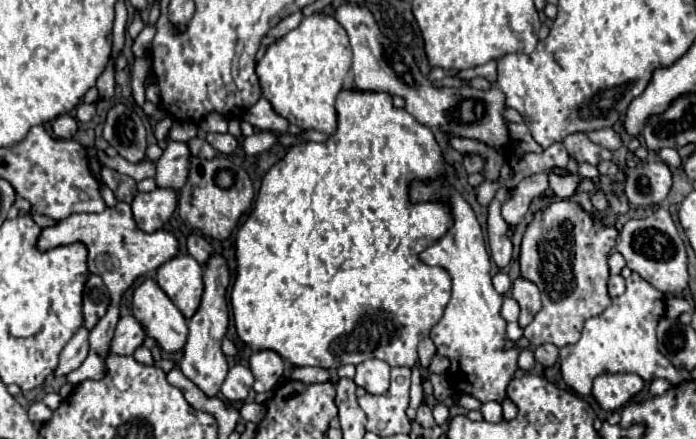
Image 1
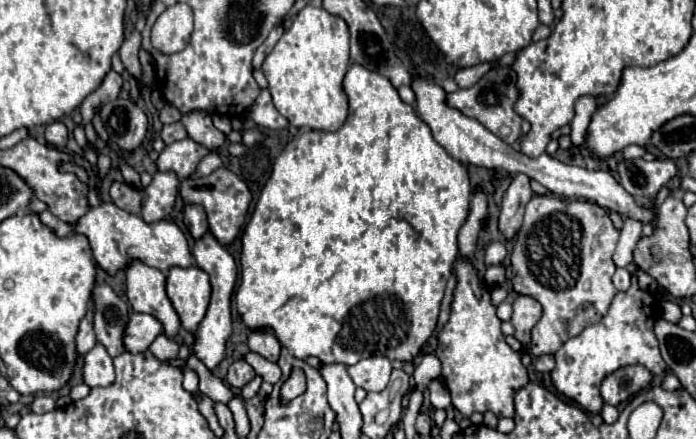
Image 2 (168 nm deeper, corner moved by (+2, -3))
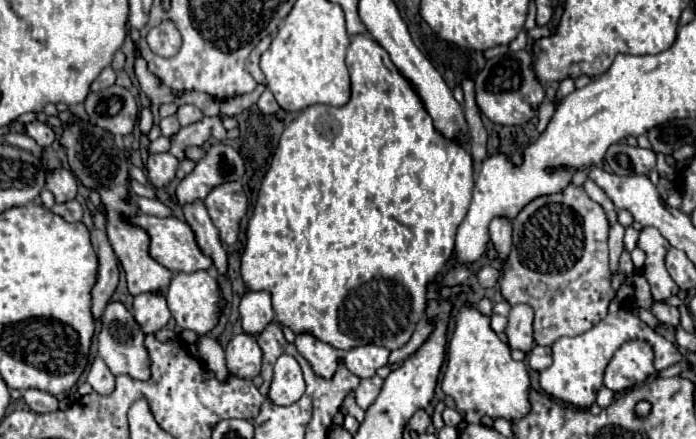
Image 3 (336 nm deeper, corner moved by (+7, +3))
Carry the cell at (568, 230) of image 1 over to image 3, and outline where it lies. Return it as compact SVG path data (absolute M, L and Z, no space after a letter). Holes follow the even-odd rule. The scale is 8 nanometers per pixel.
M569 184L565 190L531 200L513 218L513 248L505 260L501 294L509 304L529 304L535 310L535 342L551 346L561 336L577 336L593 328L607 316L607 306L615 296L611 288L609 250L607 250L607 218L599 204L595 204L583 188Z

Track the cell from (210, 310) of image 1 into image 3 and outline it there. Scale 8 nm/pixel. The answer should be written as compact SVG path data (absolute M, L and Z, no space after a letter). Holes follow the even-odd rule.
M197 200L193 204L187 204L183 206L183 212L185 212L187 224L195 234L199 250L213 260L213 268L217 274L227 276L227 252L219 240L219 232L213 226L203 202Z

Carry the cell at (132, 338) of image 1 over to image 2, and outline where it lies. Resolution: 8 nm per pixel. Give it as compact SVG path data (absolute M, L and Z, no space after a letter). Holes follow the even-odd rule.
M134 312L130 316L130 322L126 328L124 346L132 354L144 352L158 334L162 334L162 324L158 322L158 318L154 318L152 314L136 314Z

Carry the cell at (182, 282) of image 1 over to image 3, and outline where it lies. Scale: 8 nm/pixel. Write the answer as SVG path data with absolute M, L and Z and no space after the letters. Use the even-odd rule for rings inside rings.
M197 270L191 274L177 272L167 290L167 306L179 328L193 330L199 336L203 336L217 324L217 318L219 318L221 308L225 306L225 300L221 296L217 280L207 270Z

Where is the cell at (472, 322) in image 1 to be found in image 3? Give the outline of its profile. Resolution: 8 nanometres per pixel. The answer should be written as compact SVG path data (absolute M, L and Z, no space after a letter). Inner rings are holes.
M465 302L455 316L455 330L447 344L447 362L441 388L465 414L465 422L481 422L483 416L519 420L529 412L529 372L523 362L511 358L511 348L491 330L491 318L481 314L477 304Z

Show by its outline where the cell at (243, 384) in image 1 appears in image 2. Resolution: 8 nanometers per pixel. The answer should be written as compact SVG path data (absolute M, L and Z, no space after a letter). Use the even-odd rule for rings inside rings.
M244 358L234 360L228 368L228 384L234 388L242 388L250 380L254 380L254 376L256 376L256 372L252 370L252 366Z

